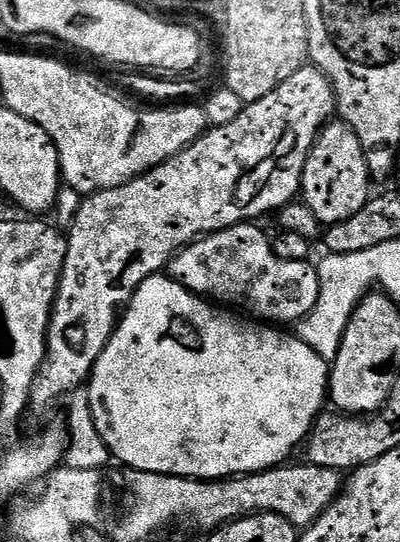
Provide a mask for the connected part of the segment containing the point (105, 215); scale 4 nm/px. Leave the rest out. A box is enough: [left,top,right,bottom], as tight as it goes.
[31,64,336,413]

